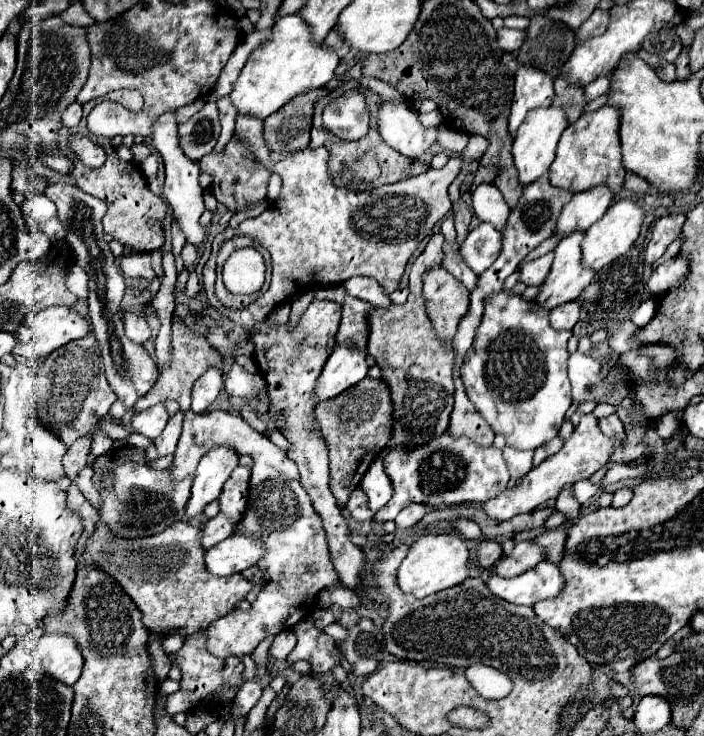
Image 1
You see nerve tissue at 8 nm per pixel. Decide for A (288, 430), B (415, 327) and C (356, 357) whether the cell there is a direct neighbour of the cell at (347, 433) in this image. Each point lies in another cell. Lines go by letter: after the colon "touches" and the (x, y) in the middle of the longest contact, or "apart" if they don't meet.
A: touches (327, 456)
B: touches (392, 408)
C: touches (344, 390)

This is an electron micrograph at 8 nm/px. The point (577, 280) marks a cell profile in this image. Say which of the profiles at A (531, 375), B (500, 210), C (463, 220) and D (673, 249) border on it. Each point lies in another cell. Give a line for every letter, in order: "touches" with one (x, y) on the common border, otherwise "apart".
A: touches (541, 305)
B: apart
C: apart
D: apart

